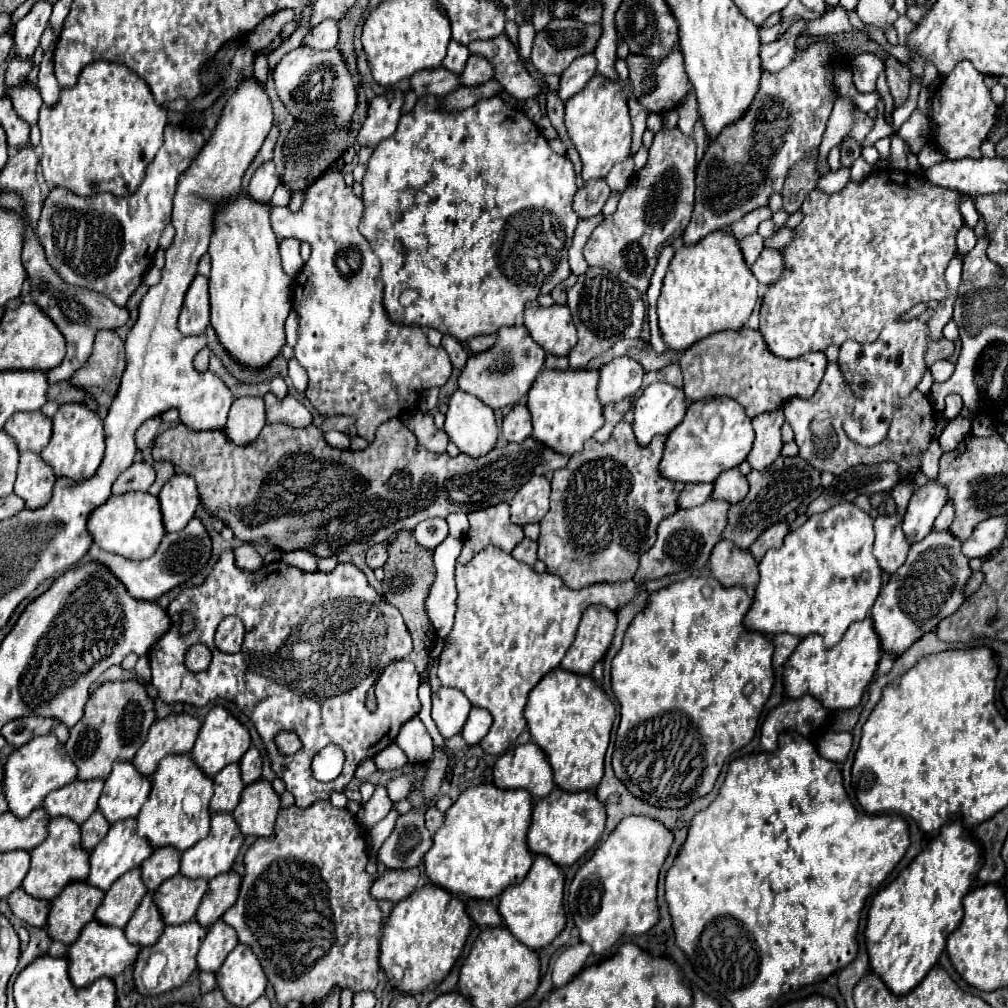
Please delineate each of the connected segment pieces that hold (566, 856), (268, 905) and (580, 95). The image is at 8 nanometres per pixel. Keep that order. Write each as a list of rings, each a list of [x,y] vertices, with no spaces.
[[[553,788],[549,796],[537,800],[533,806],[527,846],[533,854],[543,854],[557,866],[571,866],[599,842],[603,830],[605,808],[601,808],[601,802],[593,792],[565,792],[561,788]]]
[[[319,800],[315,804],[311,804],[309,808],[283,808],[277,814],[277,822],[275,822],[275,832],[269,838],[257,838],[253,842],[253,846],[245,852],[245,876],[241,882],[241,890],[239,890],[239,898],[237,902],[223,914],[223,922],[233,926],[237,930],[237,938],[241,944],[249,946],[255,956],[259,958],[263,972],[267,976],[267,980],[273,984],[275,988],[275,998],[281,1006],[285,1006],[291,1000],[297,1000],[305,1006],[313,1006],[319,1004],[327,992],[333,986],[339,988],[349,988],[353,992],[363,992],[369,990],[373,992],[377,988],[377,974],[379,974],[379,964],[377,964],[377,942],[379,942],[379,934],[381,934],[381,922],[383,922],[383,912],[377,906],[377,900],[371,898],[369,890],[373,886],[373,878],[367,874],[365,866],[367,866],[367,854],[365,854],[365,838],[361,834],[361,828],[357,826],[357,816],[351,814],[345,808],[335,808],[331,806],[331,802]]]
[[[595,74],[587,86],[565,102],[565,126],[575,150],[583,160],[583,180],[605,178],[609,170],[629,156],[631,148],[631,120],[629,108],[619,82]]]

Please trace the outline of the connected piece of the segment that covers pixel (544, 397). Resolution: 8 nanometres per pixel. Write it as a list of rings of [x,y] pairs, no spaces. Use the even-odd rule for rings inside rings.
[[[543,370],[539,372],[531,390],[527,392],[527,408],[533,420],[531,438],[565,456],[581,452],[585,440],[589,440],[603,426],[603,406],[597,400],[597,382],[599,382],[597,370]]]

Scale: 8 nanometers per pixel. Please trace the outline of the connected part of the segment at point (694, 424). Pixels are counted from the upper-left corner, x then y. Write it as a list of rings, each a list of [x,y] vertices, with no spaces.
[[[709,398],[691,402],[687,406],[685,420],[667,436],[663,458],[659,462],[659,474],[667,480],[683,484],[715,482],[721,472],[739,466],[747,458],[753,438],[755,432],[751,418],[737,400]]]

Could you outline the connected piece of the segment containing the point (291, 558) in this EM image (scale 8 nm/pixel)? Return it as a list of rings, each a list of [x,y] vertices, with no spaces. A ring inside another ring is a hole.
[[[285,552],[283,554],[283,562],[287,562],[289,566],[297,566],[303,572],[317,572],[317,562],[319,558],[313,556],[311,552]]]

